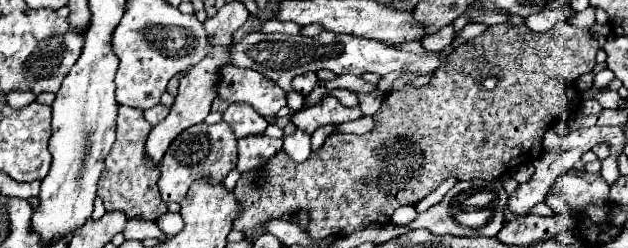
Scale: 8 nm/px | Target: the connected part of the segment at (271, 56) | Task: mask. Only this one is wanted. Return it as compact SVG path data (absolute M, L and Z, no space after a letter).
M322 31L316 37L302 37L302 35L294 37L294 35L284 35L284 33L248 33L238 43L230 45L230 61L234 67L254 69L254 71L262 73L264 77L270 77L270 81L278 83L284 91L292 91L292 87L290 87L292 77L308 73L308 71L330 69L336 75L344 75L344 73L386 75L386 73L398 71L402 67L410 67L410 73L426 75L426 73L434 73L442 65L444 55L438 55L438 57L414 55L414 53L406 53L396 47L388 47L374 39L340 35L340 33L332 33L332 31Z

